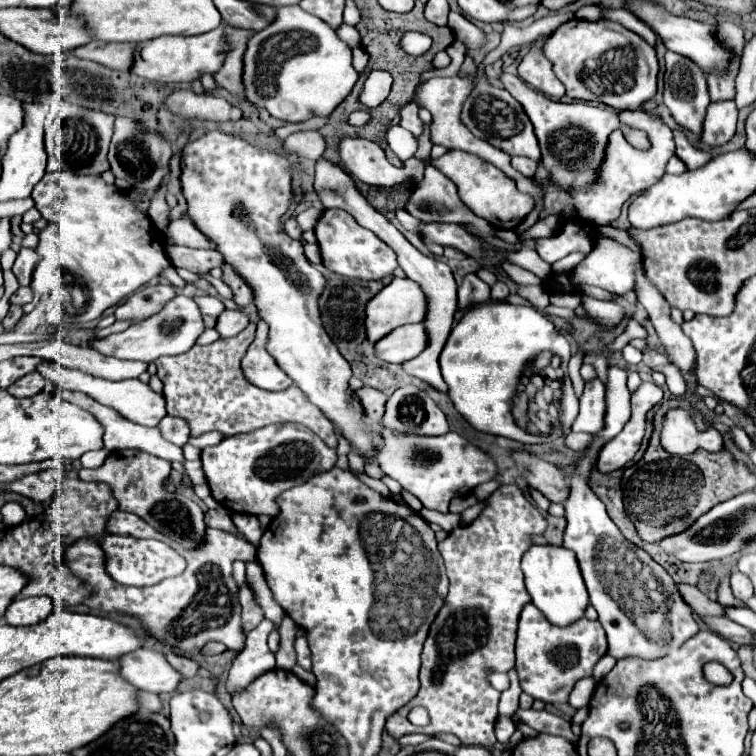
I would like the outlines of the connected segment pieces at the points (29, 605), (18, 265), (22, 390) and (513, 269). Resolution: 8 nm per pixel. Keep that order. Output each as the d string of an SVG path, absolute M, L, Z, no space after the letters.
M28 597L12 601L6 609L6 623L8 625L36 625L44 621L52 613L54 605L50 597Z
M22 247L18 251L18 257L16 257L14 265L12 265L12 273L16 275L20 285L30 285L30 277L32 277L32 269L34 269L36 261L38 261L38 255L36 255L34 249Z
M32 371L32 373L20 377L16 383L12 383L12 387L8 387L8 393L14 397L32 397L42 391L44 383L46 383L44 377L38 371Z
M506 261L502 266L503 270L512 277L514 283L530 283L530 285L538 285L538 283L540 283L540 279L538 279L534 273L526 271L526 269L522 269L522 267L514 265L514 263L508 263L508 261Z

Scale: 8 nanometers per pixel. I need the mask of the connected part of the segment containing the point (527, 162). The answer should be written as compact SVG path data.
M512 157L512 167L526 177L534 177L534 173L536 173L536 161L532 161L528 157Z

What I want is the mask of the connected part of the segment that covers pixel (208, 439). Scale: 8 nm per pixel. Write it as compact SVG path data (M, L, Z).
M218 431L204 433L198 437L190 437L188 443L203 450L208 446L217 445L224 439L224 435Z

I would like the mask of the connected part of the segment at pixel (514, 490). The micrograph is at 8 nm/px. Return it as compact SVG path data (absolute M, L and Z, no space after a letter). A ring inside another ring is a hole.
M502 485L488 497L488 507L466 527L458 527L444 541L438 543L438 551L442 553L446 573L450 579L450 591L444 601L444 607L436 615L428 639L422 649L422 667L420 667L420 691L418 695L396 711L388 723L386 731L398 739L406 733L452 733L460 737L464 745L480 745L490 749L496 743L494 723L498 717L498 701L500 693L492 689L486 681L486 671L510 671L514 667L514 643L516 643L516 623L522 607L530 603L528 591L524 587L524 575L520 571L520 559L524 551L532 545L530 535L542 533L546 529L546 521L540 515L538 507L534 507L520 487ZM414 707L424 707L430 715L430 725L416 727L408 721L408 713Z

